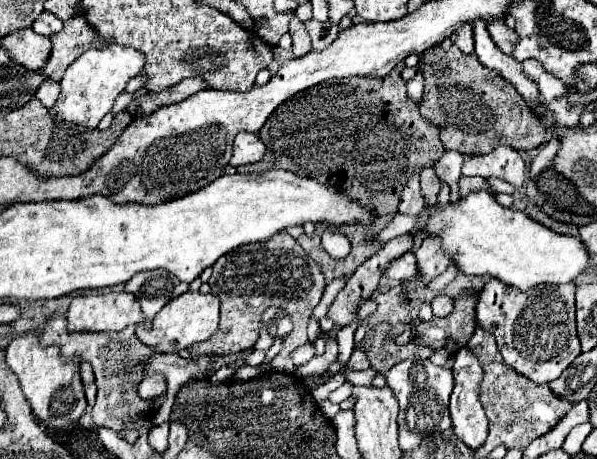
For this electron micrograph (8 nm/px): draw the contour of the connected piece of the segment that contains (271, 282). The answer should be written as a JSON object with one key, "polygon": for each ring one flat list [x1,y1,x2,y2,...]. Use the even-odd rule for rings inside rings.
{"polygon":[[287,233,275,235,269,243,259,245,243,245,235,251,223,255,213,265,213,275,209,279,211,293,221,301,221,323,219,331,211,335,211,339,197,343,191,347,189,357,199,357,203,353,225,355,225,353,239,353,243,349,251,349,259,335,261,313,267,307,279,307,293,319,293,331,285,337,285,347,273,361,273,369,293,371,293,361,289,353,299,345,307,343,307,321,311,311,321,301,325,283,317,263,301,249,301,245]]}

